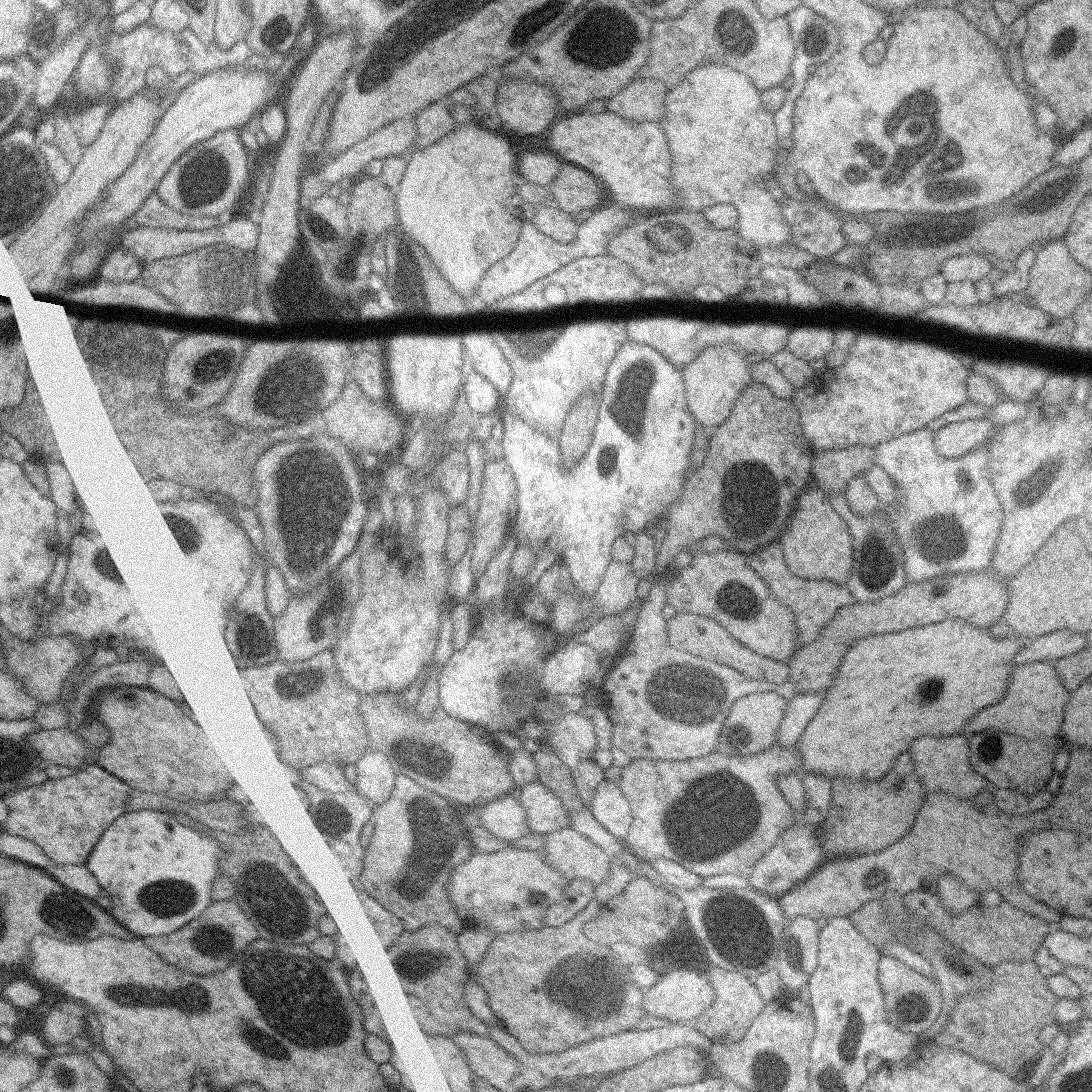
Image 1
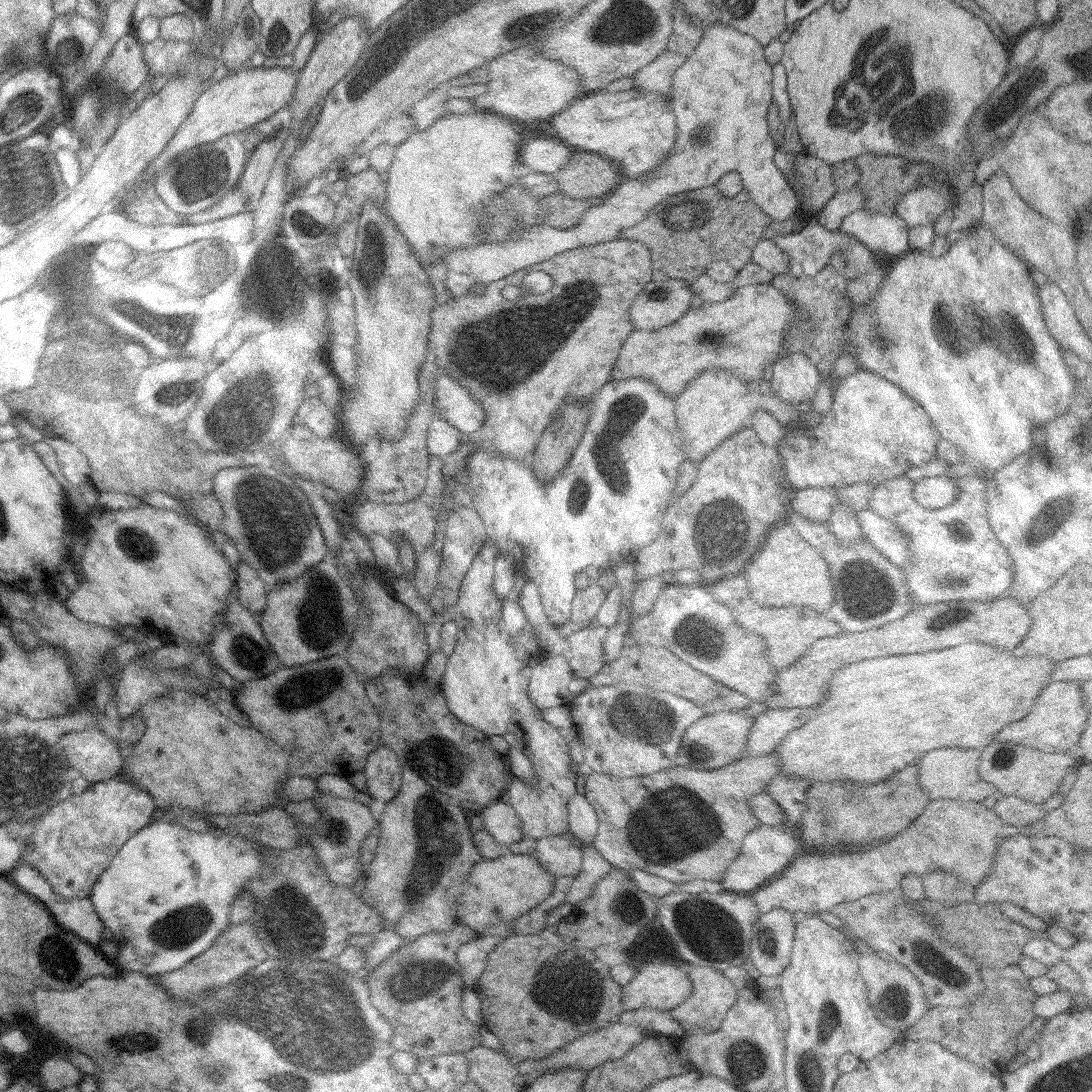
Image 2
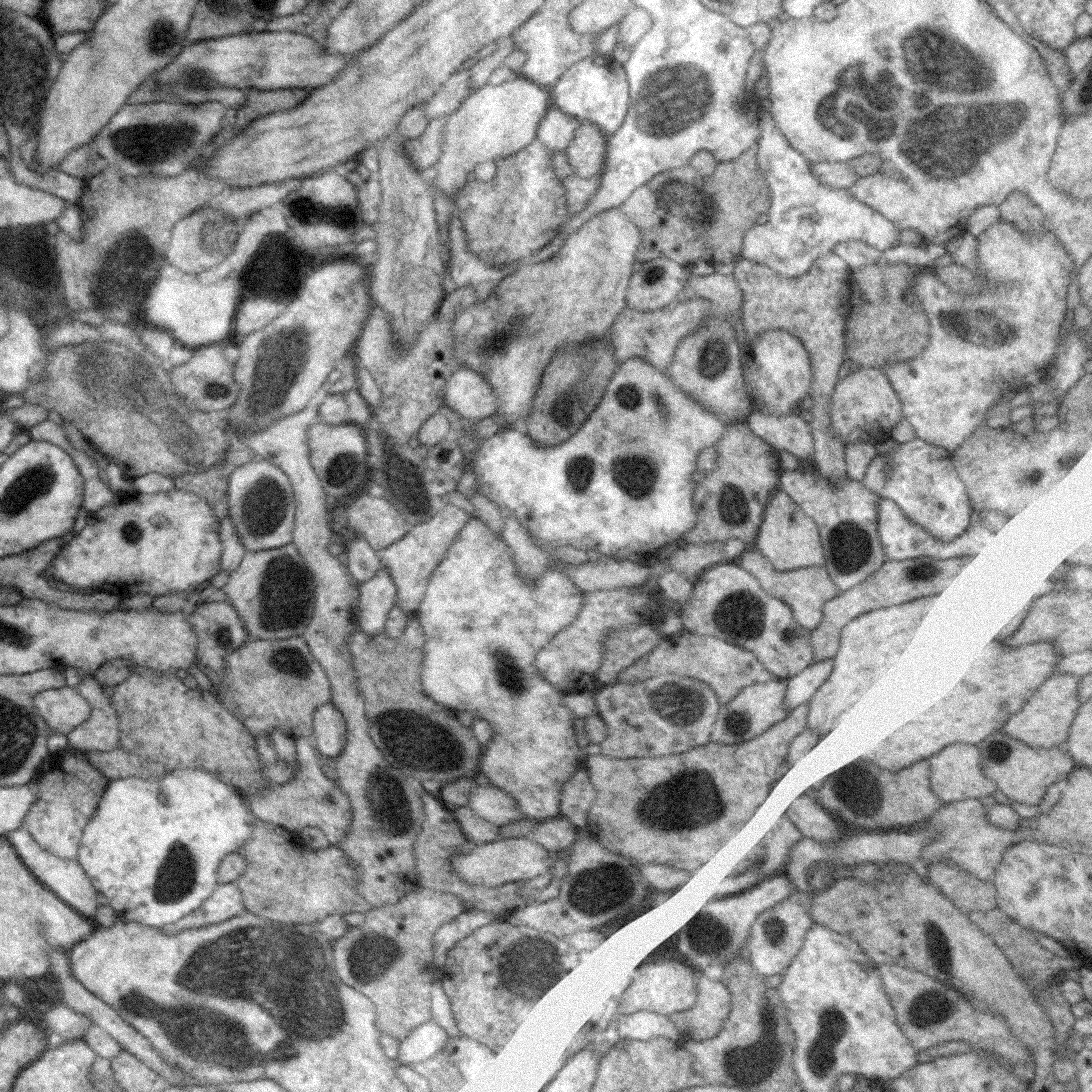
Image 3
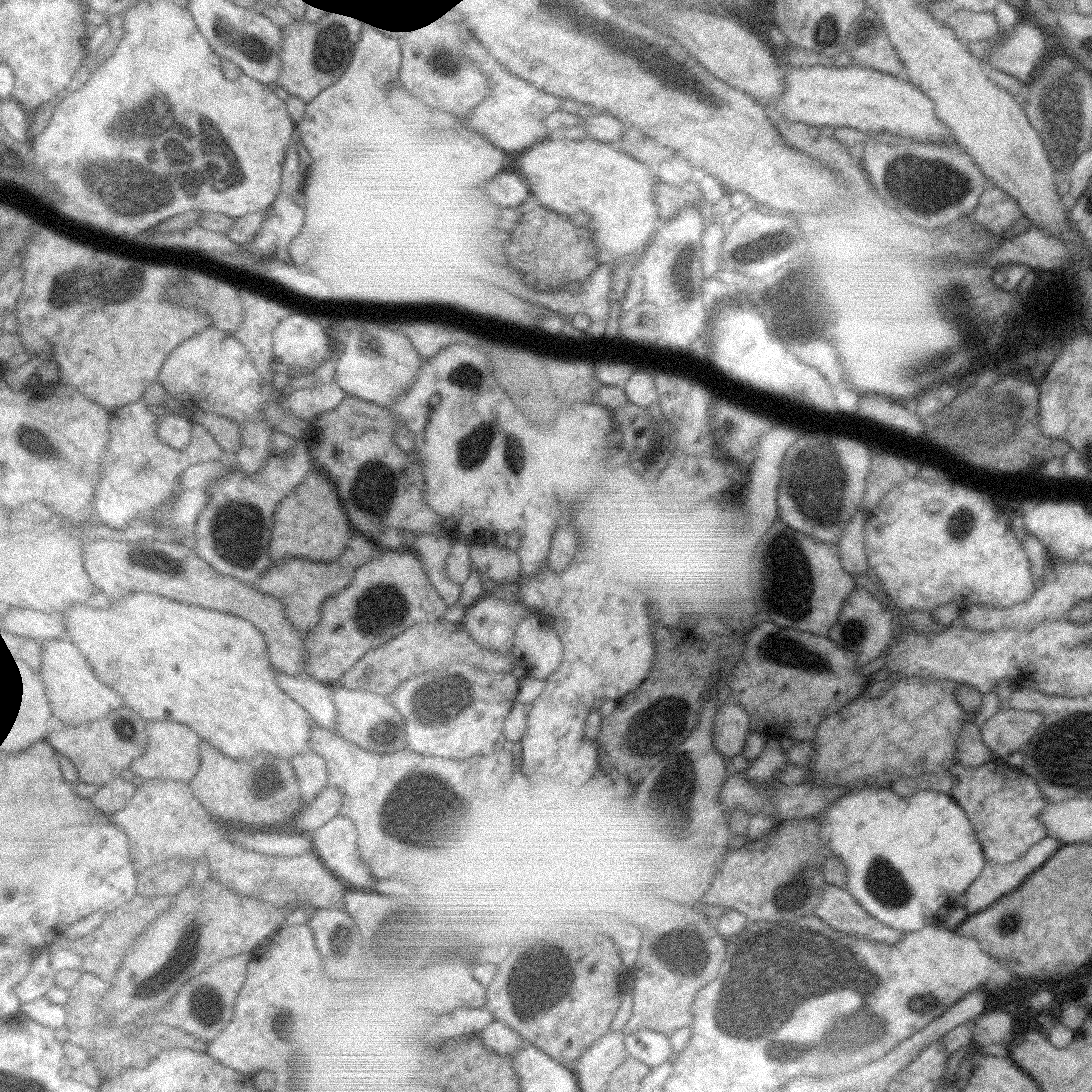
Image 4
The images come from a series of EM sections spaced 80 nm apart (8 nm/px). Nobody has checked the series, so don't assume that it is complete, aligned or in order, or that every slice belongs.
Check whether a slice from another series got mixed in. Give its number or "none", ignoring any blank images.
none

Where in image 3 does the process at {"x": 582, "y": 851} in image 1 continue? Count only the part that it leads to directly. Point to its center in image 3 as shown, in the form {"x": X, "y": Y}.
{"x": 556, "y": 835}

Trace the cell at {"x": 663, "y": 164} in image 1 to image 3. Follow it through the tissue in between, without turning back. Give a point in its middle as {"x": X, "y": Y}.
{"x": 596, "y": 90}

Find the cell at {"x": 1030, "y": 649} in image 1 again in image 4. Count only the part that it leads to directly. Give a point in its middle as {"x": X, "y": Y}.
{"x": 30, "y": 624}

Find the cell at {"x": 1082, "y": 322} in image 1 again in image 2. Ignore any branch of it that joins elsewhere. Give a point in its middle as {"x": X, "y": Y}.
{"x": 1062, "y": 320}

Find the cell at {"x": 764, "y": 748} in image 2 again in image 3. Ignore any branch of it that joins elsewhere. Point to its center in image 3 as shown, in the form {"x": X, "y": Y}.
{"x": 801, "y": 688}

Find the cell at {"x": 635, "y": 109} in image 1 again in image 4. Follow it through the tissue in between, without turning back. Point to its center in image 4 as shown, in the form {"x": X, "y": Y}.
{"x": 415, "y": 113}

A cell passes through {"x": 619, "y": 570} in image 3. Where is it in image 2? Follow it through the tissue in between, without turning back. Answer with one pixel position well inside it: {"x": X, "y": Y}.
{"x": 585, "y": 607}

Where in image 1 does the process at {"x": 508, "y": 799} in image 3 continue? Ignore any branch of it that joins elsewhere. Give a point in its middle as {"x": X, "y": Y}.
{"x": 505, "y": 818}

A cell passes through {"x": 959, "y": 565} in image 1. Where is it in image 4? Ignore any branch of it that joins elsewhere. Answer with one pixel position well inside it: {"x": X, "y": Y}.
{"x": 138, "y": 474}

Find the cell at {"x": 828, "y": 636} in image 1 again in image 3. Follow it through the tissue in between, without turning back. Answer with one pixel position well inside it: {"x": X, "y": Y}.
{"x": 895, "y": 582}

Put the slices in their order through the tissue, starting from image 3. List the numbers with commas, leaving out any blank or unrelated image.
3, 4, 2, 1

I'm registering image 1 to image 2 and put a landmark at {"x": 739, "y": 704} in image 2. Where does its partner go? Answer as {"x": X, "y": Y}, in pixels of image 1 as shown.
{"x": 781, "y": 678}

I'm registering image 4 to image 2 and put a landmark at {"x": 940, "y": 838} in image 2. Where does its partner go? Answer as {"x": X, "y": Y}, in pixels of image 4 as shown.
{"x": 177, "y": 830}

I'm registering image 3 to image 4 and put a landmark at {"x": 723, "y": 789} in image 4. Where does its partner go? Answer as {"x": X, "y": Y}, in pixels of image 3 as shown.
{"x": 333, "y": 797}

